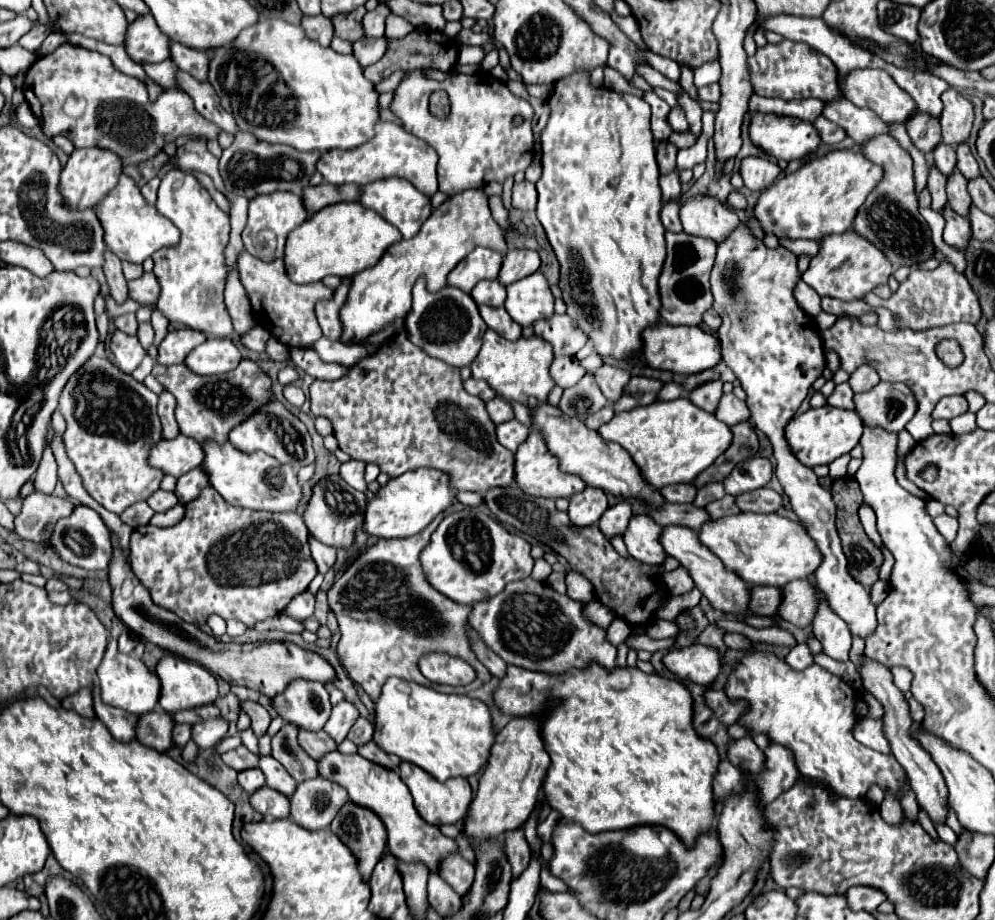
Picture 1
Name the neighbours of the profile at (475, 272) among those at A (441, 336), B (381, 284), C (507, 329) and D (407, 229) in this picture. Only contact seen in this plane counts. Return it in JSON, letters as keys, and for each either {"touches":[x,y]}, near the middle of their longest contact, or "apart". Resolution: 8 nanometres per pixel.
{"A":{"touches":[459,288]},"B":{"touches":[467,254]},"C":"apart","D":"apart"}

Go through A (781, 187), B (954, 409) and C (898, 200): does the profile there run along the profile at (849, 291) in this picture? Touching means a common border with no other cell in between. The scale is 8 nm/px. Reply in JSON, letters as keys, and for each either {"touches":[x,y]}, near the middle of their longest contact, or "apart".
{"A":{"touches":[835,233]},"B":"apart","C":{"touches":[875,246]}}

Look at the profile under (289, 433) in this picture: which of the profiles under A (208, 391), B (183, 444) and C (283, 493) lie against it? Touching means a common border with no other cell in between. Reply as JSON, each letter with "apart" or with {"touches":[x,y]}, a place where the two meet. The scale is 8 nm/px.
{"A":{"touches":[248,417]},"B":"apart","C":{"touches":[263,452]}}

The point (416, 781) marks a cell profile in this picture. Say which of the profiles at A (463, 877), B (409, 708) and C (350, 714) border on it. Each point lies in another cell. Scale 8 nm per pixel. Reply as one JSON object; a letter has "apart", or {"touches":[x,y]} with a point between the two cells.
{"A":"apart","B":{"touches":[431,775]},"C":"apart"}

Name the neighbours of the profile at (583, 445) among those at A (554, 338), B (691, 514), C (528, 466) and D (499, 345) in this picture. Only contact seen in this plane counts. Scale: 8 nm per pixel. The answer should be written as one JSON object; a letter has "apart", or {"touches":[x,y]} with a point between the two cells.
{"A":"apart","B":{"touches":[656,506]},"C":{"touches":[556,457]},"D":{"touches":[535,400]}}

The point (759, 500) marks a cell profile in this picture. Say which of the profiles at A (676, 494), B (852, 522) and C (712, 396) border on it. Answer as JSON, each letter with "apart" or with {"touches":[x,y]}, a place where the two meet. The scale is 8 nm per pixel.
{"A":"apart","B":"apart","C":"apart"}

